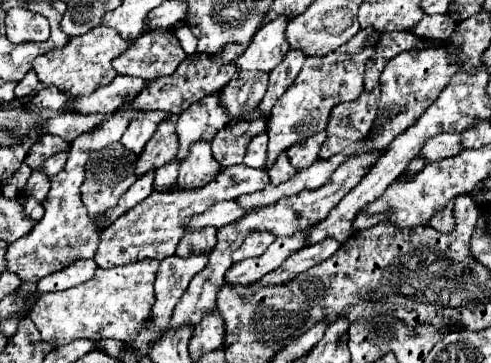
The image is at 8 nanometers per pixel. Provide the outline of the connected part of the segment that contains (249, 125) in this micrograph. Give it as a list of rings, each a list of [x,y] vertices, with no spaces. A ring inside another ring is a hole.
[[[262,115],[258,119],[240,119],[240,121],[230,121],[222,131],[216,133],[212,139],[212,153],[214,159],[222,167],[238,165],[242,163],[246,155],[246,147],[254,135],[260,135],[268,127],[268,117]]]

